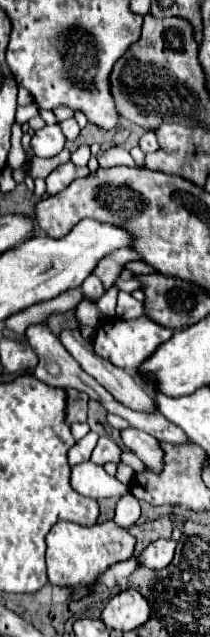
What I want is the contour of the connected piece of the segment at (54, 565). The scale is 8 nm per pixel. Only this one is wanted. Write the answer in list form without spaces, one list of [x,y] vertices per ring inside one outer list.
[[[62,522],[50,530],[46,536],[46,564],[48,582],[52,586],[62,586],[68,590],[70,600],[80,600],[92,594],[98,578],[114,564],[128,560],[134,554],[136,538],[128,530],[116,526],[114,522],[102,522],[96,526],[78,526],[72,522]]]

